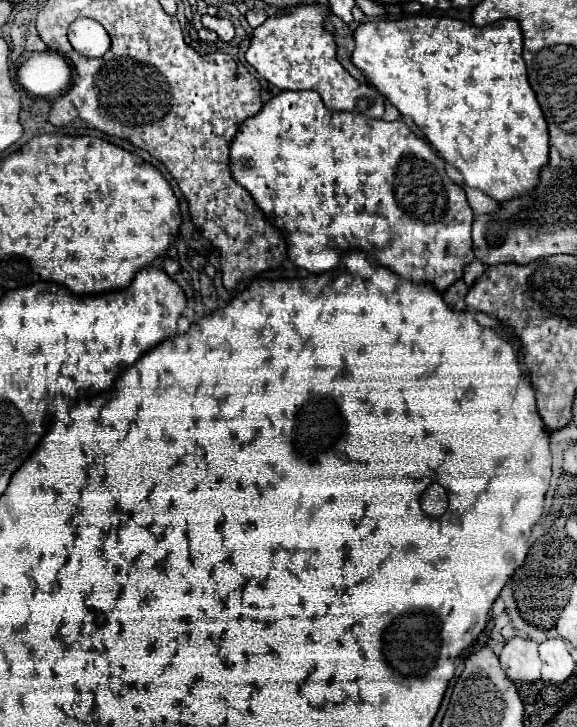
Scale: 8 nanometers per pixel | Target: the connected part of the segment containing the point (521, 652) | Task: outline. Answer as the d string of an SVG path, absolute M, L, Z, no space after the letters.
M512 637L500 651L500 665L514 683L532 683L540 679L538 645L530 639Z

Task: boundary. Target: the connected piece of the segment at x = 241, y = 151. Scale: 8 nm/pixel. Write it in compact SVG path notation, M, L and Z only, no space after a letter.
M282 91L280 95L272 97L268 103L262 105L260 113L254 117L248 117L242 125L240 131L234 135L230 143L230 173L240 183L256 201L260 211L264 211L264 217L282 231L284 241L286 241L286 251L288 259L296 265L306 269L308 273L324 273L332 271L340 263L340 251L350 251L350 249L360 249L372 257L380 257L382 265L394 271L396 275L410 279L414 283L420 281L430 281L440 293L446 291L454 281L462 279L462 269L474 259L472 253L472 221L474 213L466 201L466 193L460 185L456 185L448 173L446 173L446 163L444 159L438 157L438 171L436 171L436 151L420 139L402 119L400 121L384 121L384 119L370 119L354 113L332 113L322 105L322 99L316 91Z

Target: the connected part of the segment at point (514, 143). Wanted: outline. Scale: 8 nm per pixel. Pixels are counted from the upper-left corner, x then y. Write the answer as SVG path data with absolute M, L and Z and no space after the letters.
M412 15L400 21L364 21L354 31L352 63L402 117L410 117L416 123L446 163L462 173L468 187L476 187L496 201L508 201L532 191L542 165L548 163L550 137L546 119L526 77L518 21L504 19L486 27L432 15Z

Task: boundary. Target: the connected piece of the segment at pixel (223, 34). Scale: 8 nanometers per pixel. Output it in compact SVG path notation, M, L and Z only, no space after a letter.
M202 15L202 25L206 29L212 29L218 33L218 37L222 41L232 41L234 39L234 25L228 19L220 19L220 17L212 17L212 15Z

